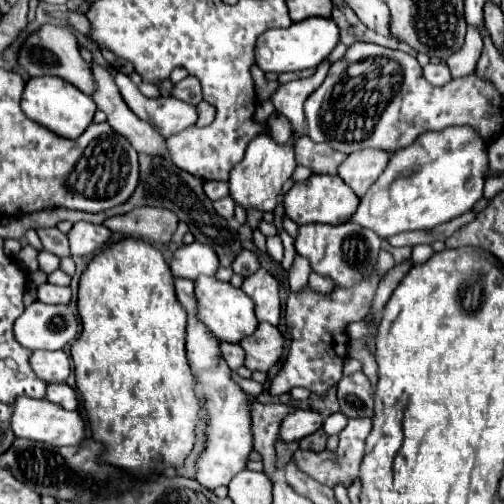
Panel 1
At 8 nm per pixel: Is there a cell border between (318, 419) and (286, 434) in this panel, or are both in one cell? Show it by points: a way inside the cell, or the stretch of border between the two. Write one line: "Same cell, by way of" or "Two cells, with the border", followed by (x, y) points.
Same cell, by way of (306, 421)

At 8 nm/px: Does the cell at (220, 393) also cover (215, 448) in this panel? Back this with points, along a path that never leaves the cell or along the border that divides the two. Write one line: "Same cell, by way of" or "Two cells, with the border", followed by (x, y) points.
Same cell, by way of (216, 420)

